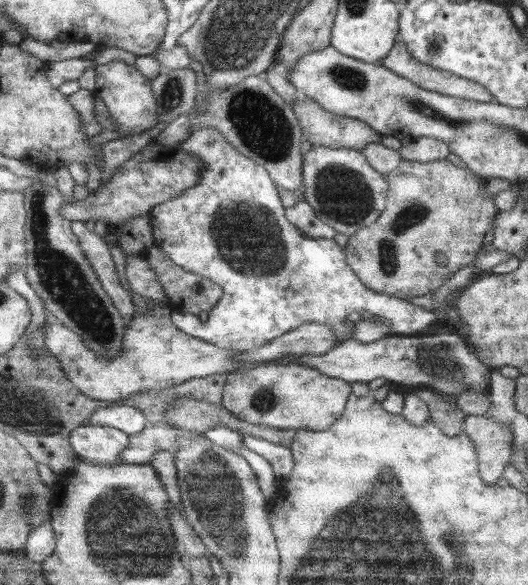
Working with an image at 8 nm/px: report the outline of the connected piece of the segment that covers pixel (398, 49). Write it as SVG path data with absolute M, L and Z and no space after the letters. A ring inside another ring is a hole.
M396 41L395 47L385 59L381 61L382 66L400 77L405 77L414 85L437 92L447 94L447 97L459 97L459 99L471 99L477 103L493 103L491 93L469 79L457 77L453 73L437 71L429 65L423 65L409 55L403 42Z

